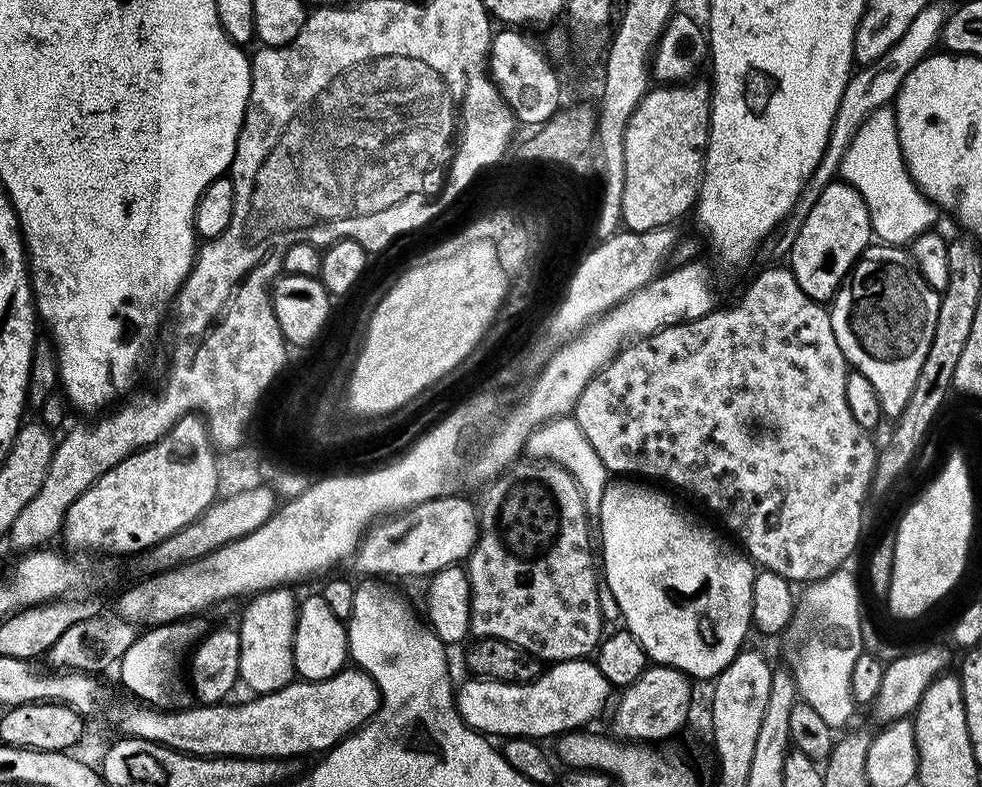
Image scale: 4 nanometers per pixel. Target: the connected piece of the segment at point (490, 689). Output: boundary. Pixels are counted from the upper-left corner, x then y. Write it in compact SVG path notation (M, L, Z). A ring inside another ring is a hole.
M585 658L557 660L551 666L545 667L529 684L507 684L497 680L468 678L461 688L459 685L455 689L455 693L458 714L475 732L489 738L556 738L563 733L591 725L588 723L598 719L603 714L604 707L606 712L613 699L614 689L606 682L606 678L602 678L602 670L598 670L596 663Z

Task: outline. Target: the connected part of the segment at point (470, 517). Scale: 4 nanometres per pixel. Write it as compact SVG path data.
M452 495L427 500L375 522L353 552L350 565L358 573L370 574L372 578L379 577L378 574L428 578L465 561L479 536L479 516L473 501Z

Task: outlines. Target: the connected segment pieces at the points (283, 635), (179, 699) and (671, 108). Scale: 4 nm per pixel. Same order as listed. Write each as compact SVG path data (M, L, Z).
M291 587L269 588L266 592L255 593L247 601L244 617L238 623L240 633L240 680L249 688L249 693L263 694L277 692L293 683L296 676L296 663L292 653L298 596L291 592Z
M200 618L177 620L173 624L152 626L141 631L118 663L120 680L136 696L145 696L149 705L165 710L180 710L189 703L190 688L180 677L180 663L185 663L190 649L205 635Z
M669 83L649 90L638 102L624 135L626 174L622 190L622 224L629 232L645 232L675 225L679 216L693 211L704 174L704 150L712 121L712 89L707 83Z

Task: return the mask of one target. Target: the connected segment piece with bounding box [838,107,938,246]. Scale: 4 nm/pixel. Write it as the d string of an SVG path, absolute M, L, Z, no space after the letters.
M891 107L874 110L862 122L840 163L839 179L854 186L870 210L873 237L882 244L911 245L923 232L929 231L938 215L932 201L920 193L904 165L898 142L896 113Z

